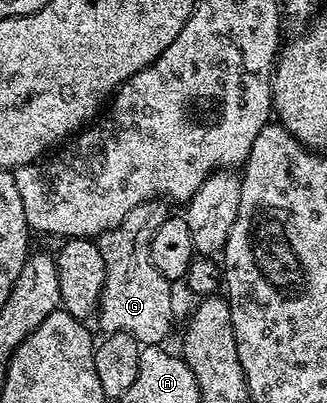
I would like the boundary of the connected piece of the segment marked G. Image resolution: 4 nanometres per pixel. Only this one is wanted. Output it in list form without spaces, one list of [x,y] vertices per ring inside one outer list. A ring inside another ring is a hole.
[[[162,201],[136,205],[136,209],[132,209],[132,213],[128,213],[128,217],[124,217],[124,221],[120,221],[120,225],[116,225],[112,233],[101,236],[98,248],[104,257],[106,276],[102,296],[98,302],[96,320],[98,319],[98,327],[102,333],[128,333],[139,345],[161,344],[162,338],[169,333],[170,321],[174,317],[174,299],[170,296],[172,283],[171,280],[164,278],[160,269],[156,269],[156,265],[152,265],[152,237],[156,237],[156,229],[164,225],[168,214],[166,207],[167,204]]]

